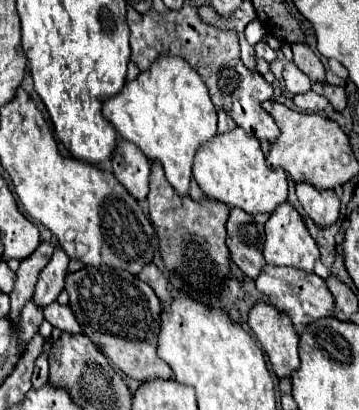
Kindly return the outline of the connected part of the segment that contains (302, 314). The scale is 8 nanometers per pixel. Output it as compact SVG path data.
M265 265L261 275L255 279L257 289L269 299L269 303L279 311L285 313L291 323L301 329L317 319L323 317L333 317L333 295L329 293L325 281L321 277L317 277L315 273L303 273L299 269L291 269L291 267L273 267L273 265Z

